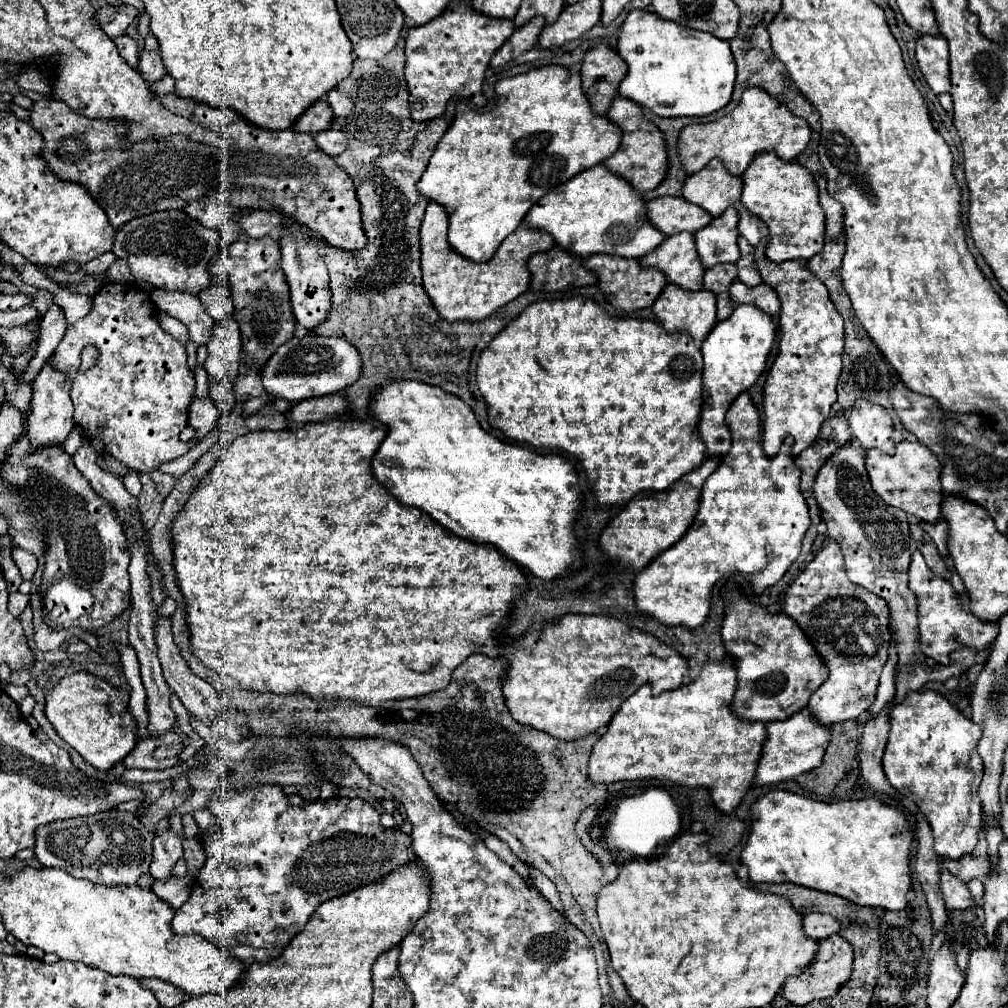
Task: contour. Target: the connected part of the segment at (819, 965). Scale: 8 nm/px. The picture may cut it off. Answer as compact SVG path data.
M831 935L827 941L819 941L815 963L801 975L787 979L787 983L783 985L783 997L789 999L793 1005L809 1005L811 1001L831 999L851 979L851 973L853 973L853 947L841 935Z

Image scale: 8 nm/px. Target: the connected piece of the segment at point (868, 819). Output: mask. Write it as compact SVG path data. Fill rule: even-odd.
M771 791L753 805L751 815L757 817L751 823L751 833L741 853L741 863L749 867L749 877L753 883L791 881L845 897L857 905L881 907L885 911L901 911L907 907L907 893L911 889L909 857L913 831L905 813L899 809L885 805L879 799L823 803L789 791Z

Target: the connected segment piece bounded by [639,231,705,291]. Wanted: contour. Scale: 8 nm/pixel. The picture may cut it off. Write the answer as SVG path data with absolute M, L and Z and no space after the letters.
M677 233L667 237L657 249L649 255L641 257L639 263L643 267L657 267L667 275L669 283L687 287L691 291L703 289L705 267L695 249L693 233Z

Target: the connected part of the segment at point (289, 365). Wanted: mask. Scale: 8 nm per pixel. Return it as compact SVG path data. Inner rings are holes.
M309 333L303 337L293 337L291 341L283 343L263 367L261 381L271 395L287 399L291 403L299 403L303 399L331 395L347 389L359 379L361 367L363 367L361 355L349 341Z

